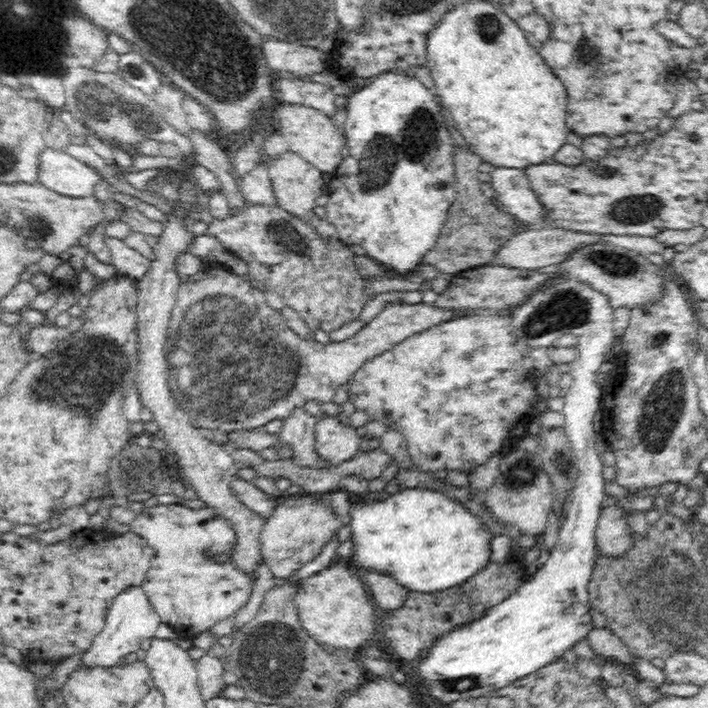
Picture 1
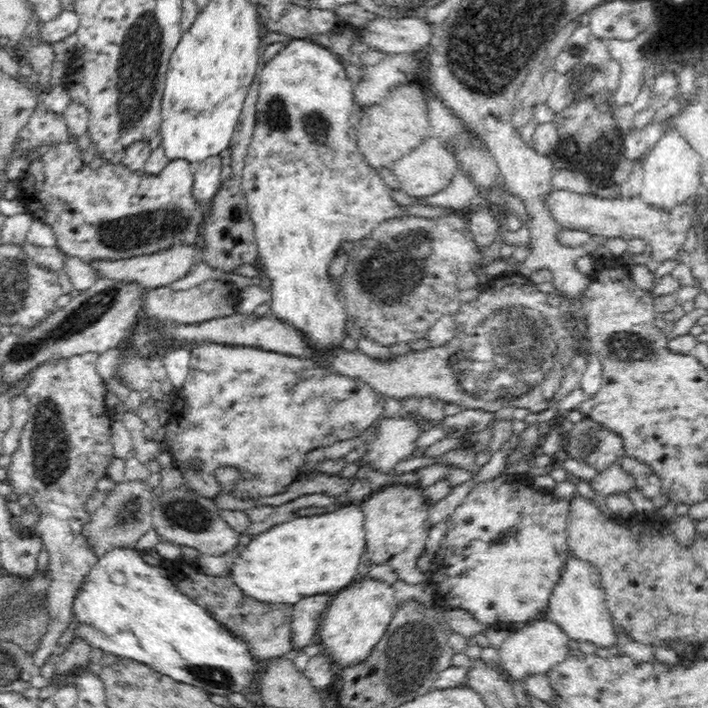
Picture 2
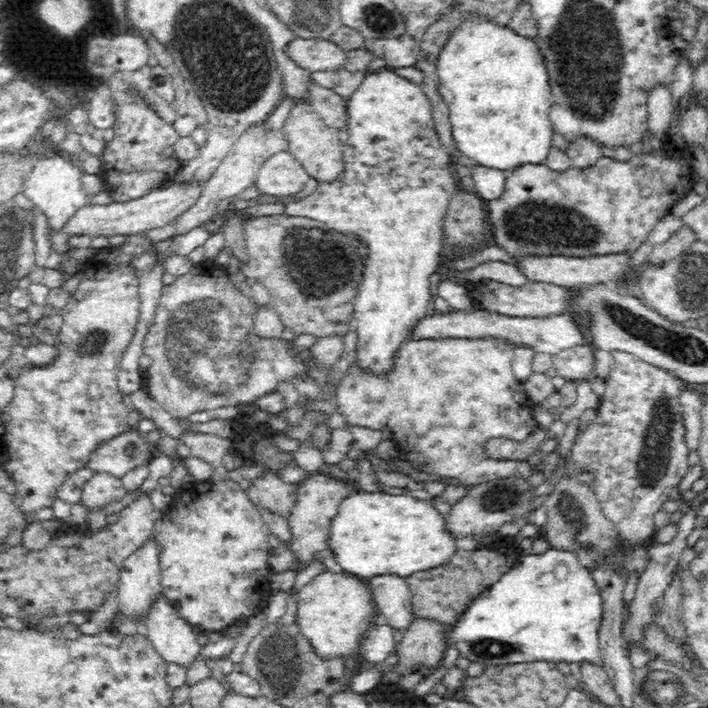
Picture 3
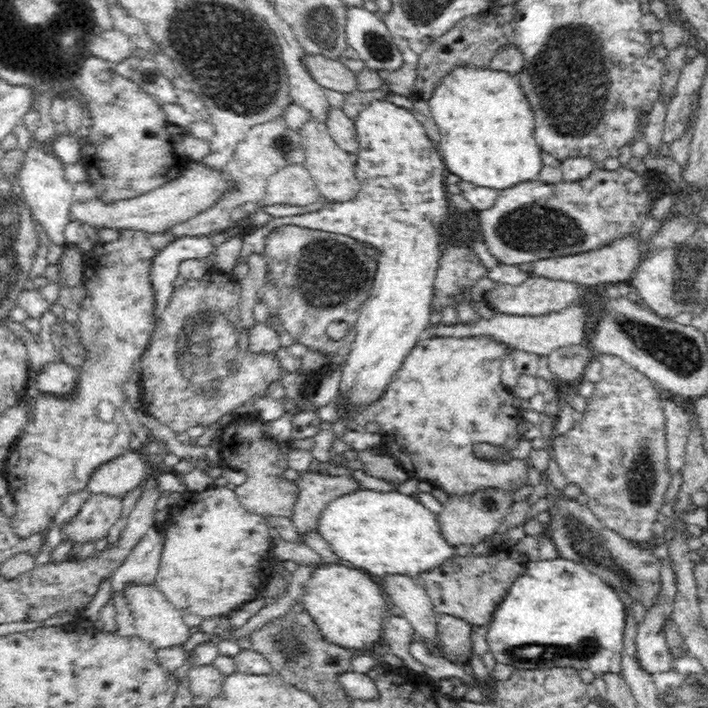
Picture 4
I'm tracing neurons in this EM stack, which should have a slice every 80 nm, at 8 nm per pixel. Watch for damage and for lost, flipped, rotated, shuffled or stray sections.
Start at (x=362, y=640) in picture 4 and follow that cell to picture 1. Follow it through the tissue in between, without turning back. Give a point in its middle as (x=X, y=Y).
(x=333, y=605)

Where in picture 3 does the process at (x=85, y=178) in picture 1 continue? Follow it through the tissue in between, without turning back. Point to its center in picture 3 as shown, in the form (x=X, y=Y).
(x=56, y=185)

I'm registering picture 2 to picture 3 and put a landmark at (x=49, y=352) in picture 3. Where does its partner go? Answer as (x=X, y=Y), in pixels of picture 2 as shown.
(x=668, y=348)

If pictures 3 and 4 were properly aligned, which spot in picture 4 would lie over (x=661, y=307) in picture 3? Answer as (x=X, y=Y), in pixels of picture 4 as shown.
(x=653, y=305)

